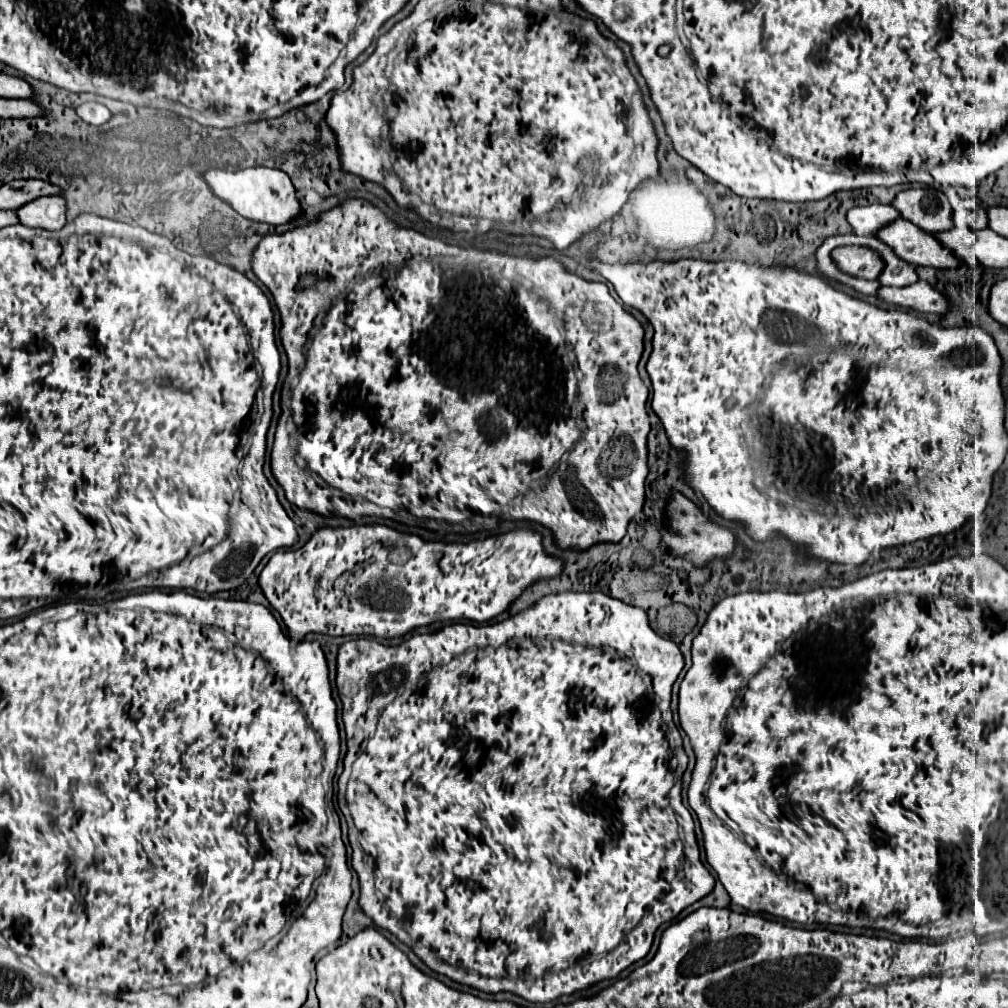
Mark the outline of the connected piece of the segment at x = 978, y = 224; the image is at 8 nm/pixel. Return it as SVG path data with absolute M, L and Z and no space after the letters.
M980 208L976 212L970 212L970 228L986 228L986 224L988 224L986 208Z

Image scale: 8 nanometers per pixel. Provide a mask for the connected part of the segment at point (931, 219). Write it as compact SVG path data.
M908 188L902 190L892 206L904 220L910 220L924 232L936 234L938 230L952 228L952 208L944 192L934 188Z

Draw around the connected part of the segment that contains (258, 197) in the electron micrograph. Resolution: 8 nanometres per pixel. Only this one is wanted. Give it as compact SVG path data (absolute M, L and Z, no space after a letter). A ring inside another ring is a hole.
M208 168L202 174L202 180L206 186L210 186L210 192L228 202L240 216L254 220L254 222L266 222L266 224L286 224L290 218L296 218L300 214L300 202L294 196L294 186L290 178L278 170L278 168L244 168L244 170L220 170L220 168Z

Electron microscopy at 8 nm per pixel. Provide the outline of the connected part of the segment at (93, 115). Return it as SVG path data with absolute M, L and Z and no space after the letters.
M86 102L86 104L78 106L76 114L84 122L88 122L92 126L102 126L102 124L106 124L110 120L110 110L106 106L102 106L102 104L98 104L98 102Z

